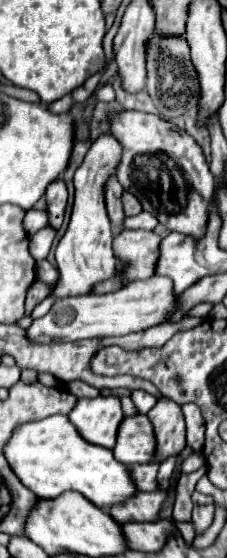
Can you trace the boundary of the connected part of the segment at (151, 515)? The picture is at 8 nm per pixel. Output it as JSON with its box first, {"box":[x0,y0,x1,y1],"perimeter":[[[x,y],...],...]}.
{"box":[110,492,168,524],"perimeter":[[[138,492],[132,500],[126,500],[124,504],[120,504],[120,508],[112,508],[110,514],[120,524],[156,522],[160,520],[160,510],[166,498],[168,498],[168,492]]]}

